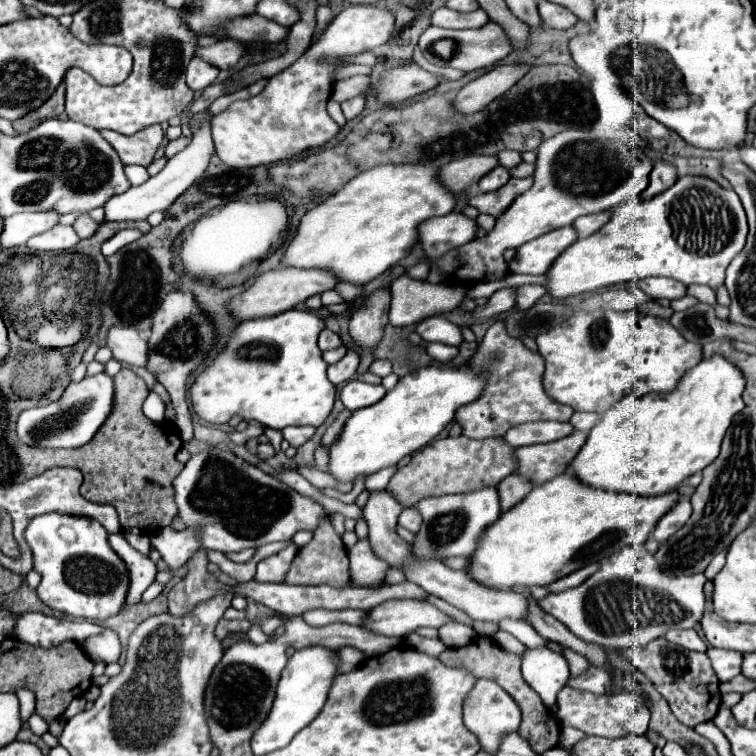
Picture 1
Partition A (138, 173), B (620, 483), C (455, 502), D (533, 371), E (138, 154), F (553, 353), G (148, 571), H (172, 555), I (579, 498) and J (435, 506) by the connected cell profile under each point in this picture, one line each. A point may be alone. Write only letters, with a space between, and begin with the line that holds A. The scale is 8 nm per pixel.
A
B
C J
D
E
F
G
H
I

